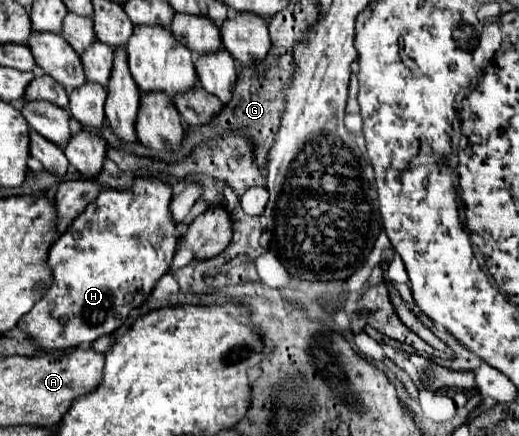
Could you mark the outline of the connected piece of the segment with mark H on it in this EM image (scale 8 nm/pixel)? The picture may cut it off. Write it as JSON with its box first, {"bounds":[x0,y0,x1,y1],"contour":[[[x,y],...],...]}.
{"bounds":[18,177,178,351],"contour":[[[136,177],[130,189],[104,189],[94,203],[90,203],[82,215],[78,215],[70,227],[52,245],[48,263],[54,271],[54,281],[48,289],[42,289],[42,299],[26,313],[18,327],[36,339],[36,345],[54,351],[64,347],[90,345],[98,337],[114,333],[124,325],[128,313],[142,305],[152,293],[160,277],[170,269],[178,233],[176,221],[170,213],[172,187],[156,177]]]}

